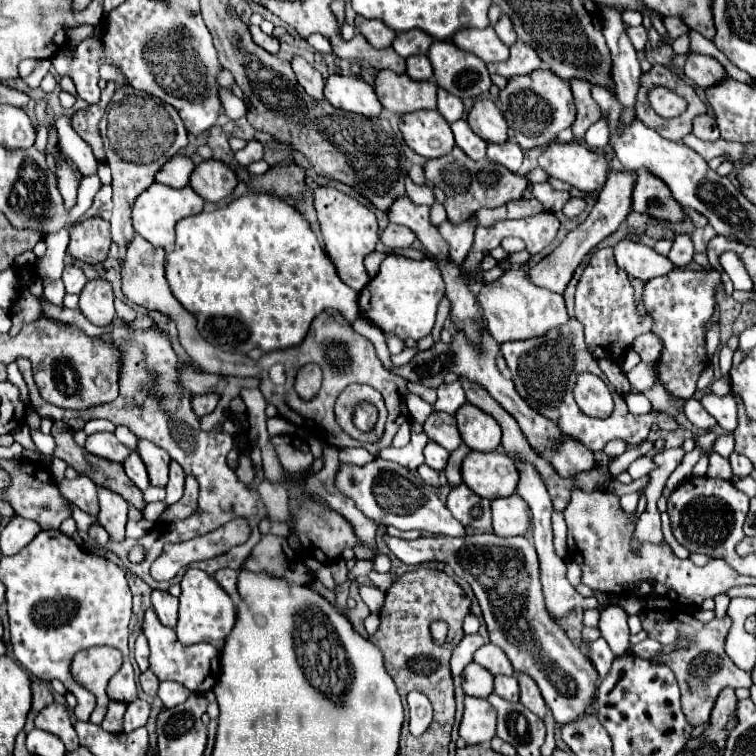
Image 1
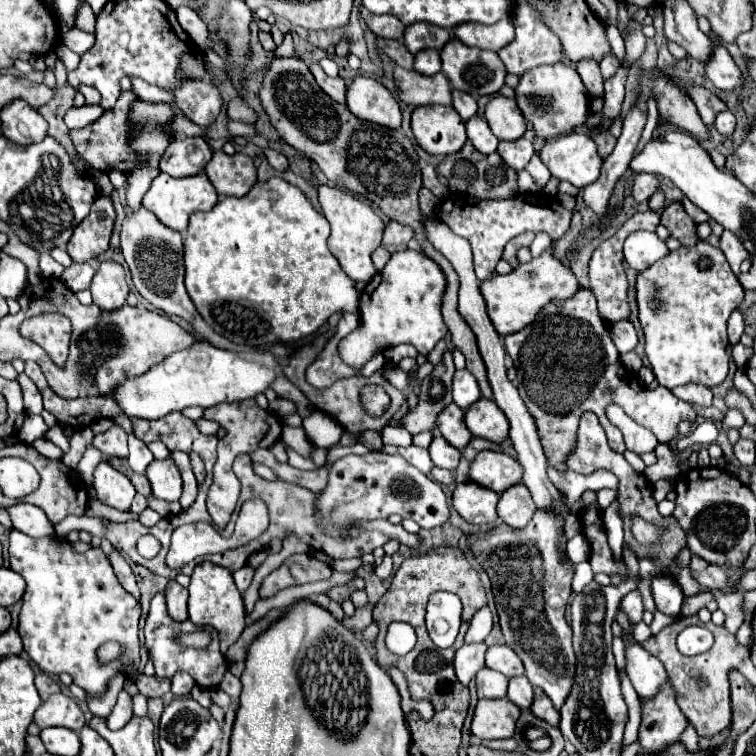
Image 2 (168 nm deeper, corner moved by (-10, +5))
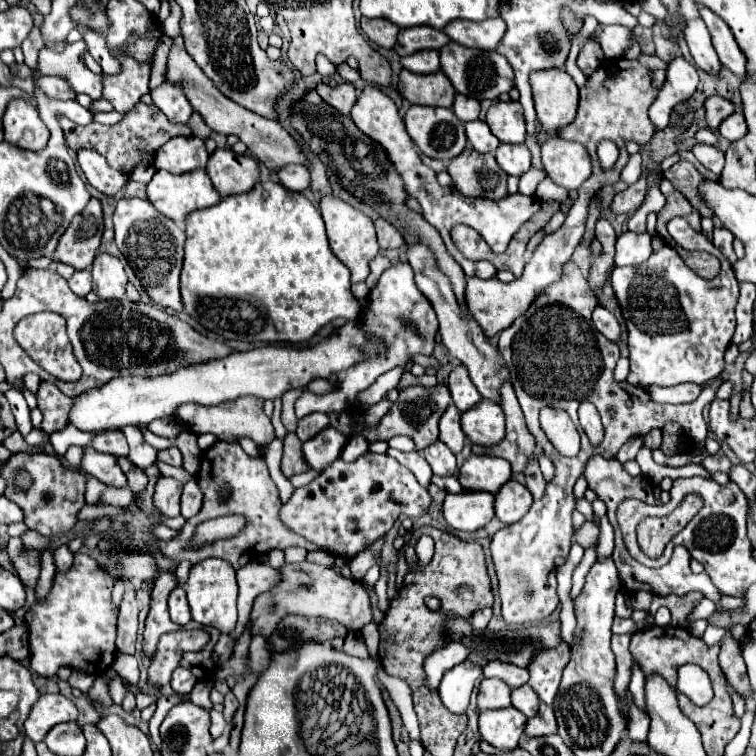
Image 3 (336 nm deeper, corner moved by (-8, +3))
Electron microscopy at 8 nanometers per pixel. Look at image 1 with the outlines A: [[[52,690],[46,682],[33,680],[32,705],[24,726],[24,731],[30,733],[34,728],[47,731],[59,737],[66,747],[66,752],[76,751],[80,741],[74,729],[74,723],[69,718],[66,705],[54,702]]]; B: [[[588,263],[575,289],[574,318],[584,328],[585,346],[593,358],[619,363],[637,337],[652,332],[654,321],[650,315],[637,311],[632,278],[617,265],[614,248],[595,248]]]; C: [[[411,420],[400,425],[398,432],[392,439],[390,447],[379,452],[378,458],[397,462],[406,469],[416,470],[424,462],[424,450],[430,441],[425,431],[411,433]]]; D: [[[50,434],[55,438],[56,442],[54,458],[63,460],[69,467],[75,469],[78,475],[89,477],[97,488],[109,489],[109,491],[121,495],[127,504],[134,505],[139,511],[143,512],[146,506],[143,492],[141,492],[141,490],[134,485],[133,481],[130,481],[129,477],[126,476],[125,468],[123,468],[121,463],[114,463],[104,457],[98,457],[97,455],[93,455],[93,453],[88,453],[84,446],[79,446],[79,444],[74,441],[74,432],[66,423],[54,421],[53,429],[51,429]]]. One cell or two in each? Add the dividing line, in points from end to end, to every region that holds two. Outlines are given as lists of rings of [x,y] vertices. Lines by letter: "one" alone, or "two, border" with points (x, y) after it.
A: two, border (54, 702), (47, 704), (36, 715), (33, 722), (35, 727)
B: one
C: two, border (411, 433), (408, 441), (403, 446), (398, 448), (392, 446)
D: one

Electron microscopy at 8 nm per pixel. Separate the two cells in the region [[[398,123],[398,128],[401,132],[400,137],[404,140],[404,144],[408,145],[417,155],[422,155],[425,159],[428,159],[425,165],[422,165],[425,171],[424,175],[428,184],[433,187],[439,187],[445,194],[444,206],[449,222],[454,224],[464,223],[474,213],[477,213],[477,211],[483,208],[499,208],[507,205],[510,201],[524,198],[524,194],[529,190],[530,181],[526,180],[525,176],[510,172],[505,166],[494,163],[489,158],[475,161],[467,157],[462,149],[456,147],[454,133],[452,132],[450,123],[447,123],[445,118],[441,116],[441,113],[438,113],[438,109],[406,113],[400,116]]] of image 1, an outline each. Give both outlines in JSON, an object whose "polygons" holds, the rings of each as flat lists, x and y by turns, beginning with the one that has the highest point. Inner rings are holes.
{"polygons":[[[438,109,406,113,398,123,404,144,425,159,444,157,456,146,450,123]],[[456,146,451,153,429,159,422,166,428,184,439,187,445,194,447,220,454,224,464,223,483,208,499,208,510,201,524,198,524,194,530,188,530,181,526,180,525,176,510,172,505,166,494,163,489,158,479,161,470,159]]]}

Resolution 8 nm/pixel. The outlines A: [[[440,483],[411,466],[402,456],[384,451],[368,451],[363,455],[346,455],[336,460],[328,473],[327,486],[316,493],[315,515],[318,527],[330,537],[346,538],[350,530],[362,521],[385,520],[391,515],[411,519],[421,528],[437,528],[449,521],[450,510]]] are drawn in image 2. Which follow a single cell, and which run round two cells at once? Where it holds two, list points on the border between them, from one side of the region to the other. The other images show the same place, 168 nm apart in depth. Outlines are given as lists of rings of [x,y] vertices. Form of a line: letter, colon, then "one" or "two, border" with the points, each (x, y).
A: one

